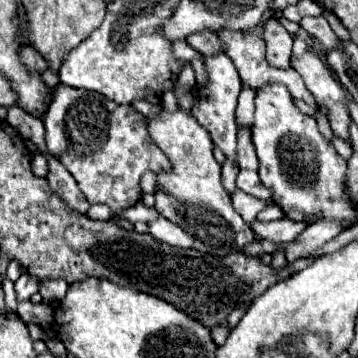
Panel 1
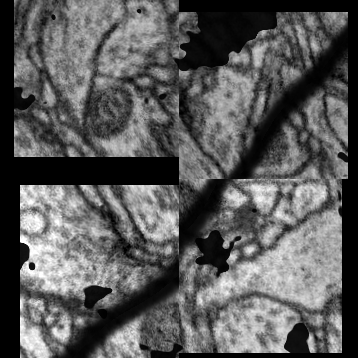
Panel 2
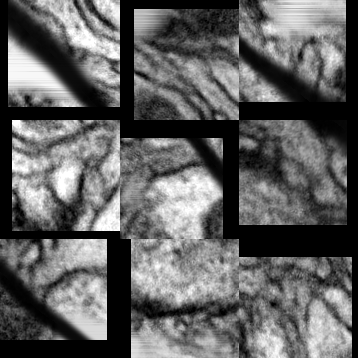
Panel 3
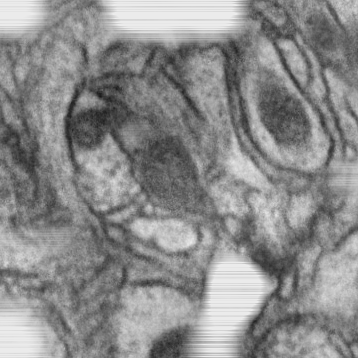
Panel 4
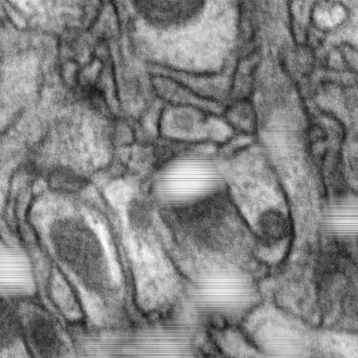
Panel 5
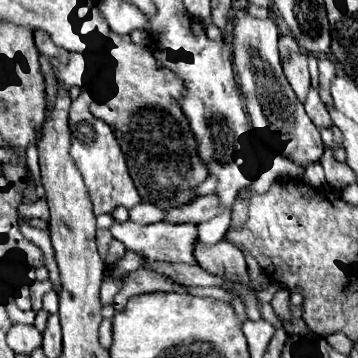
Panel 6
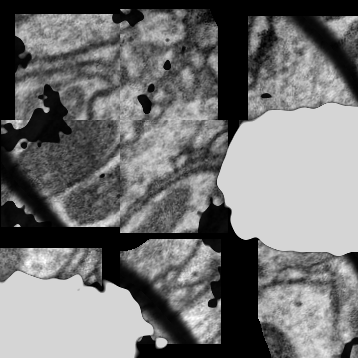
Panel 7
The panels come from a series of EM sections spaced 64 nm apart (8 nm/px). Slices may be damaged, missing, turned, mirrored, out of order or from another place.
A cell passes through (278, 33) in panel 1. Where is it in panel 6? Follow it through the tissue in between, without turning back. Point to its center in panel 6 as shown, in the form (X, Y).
(293, 62)

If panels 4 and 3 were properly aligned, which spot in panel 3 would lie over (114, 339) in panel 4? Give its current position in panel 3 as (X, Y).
(168, 229)

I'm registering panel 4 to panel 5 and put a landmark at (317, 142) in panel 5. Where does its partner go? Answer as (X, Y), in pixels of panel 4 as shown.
(40, 214)

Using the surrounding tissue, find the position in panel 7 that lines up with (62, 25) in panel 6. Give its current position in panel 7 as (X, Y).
(141, 37)

